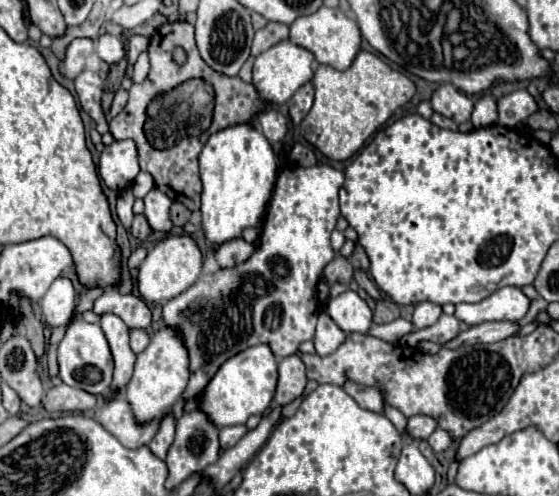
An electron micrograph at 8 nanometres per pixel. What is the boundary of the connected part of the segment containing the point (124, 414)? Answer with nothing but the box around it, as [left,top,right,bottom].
[97,399,161,449]

